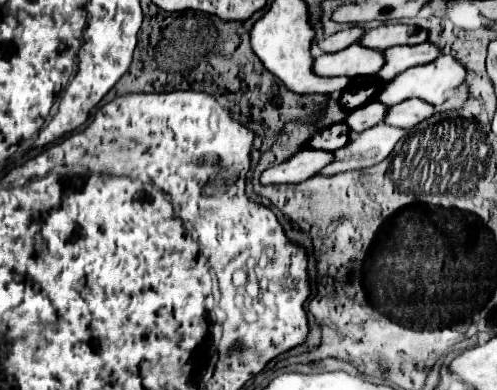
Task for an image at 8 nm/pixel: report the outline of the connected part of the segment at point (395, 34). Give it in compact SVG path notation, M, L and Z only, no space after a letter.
M381 24L377 28L367 30L361 38L359 44L363 48L371 48L371 50L385 50L385 48L393 48L393 46L415 46L427 40L427 32L415 26L405 26L405 24Z

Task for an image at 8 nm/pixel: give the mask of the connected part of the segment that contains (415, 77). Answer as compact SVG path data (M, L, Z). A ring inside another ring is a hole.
M439 56L431 64L407 68L405 72L395 76L395 80L389 80L387 84L383 84L379 88L379 92L371 100L387 104L387 106L393 106L393 104L399 104L399 102L409 100L409 98L419 98L419 100L427 100L433 106L439 106L445 100L445 92L455 88L455 86L459 86L463 80L465 80L465 68L451 56Z

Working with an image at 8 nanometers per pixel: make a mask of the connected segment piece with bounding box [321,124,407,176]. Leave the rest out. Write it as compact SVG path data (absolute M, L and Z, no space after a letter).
M377 124L375 128L369 128L361 134L351 134L351 140L339 148L335 154L335 160L323 168L321 174L337 174L345 170L361 170L373 164L379 164L385 160L393 146L405 136L407 132L401 128L391 128L387 124Z

